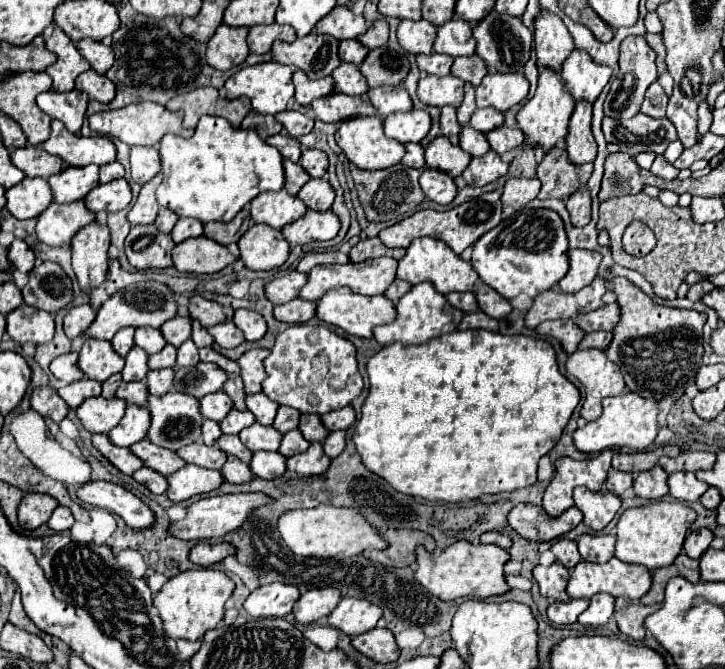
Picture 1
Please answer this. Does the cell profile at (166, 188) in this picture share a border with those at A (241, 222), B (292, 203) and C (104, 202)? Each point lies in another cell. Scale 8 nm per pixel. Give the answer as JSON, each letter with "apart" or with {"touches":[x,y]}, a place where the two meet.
{"A":{"touches":[230,219]},"B":{"touches":[265,191]},"C":"apart"}

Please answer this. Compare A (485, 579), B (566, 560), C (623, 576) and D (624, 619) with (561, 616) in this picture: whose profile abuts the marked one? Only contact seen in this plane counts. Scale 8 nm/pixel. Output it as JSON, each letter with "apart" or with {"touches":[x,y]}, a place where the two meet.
{"A":"apart","B":"apart","C":{"touches":[579,598]},"D":"apart"}

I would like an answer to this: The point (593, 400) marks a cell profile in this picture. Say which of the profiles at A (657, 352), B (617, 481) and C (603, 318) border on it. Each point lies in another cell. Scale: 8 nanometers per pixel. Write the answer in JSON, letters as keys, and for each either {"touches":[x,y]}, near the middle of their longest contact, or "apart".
{"A":{"touches":[619,369]},"B":"apart","C":"apart"}

